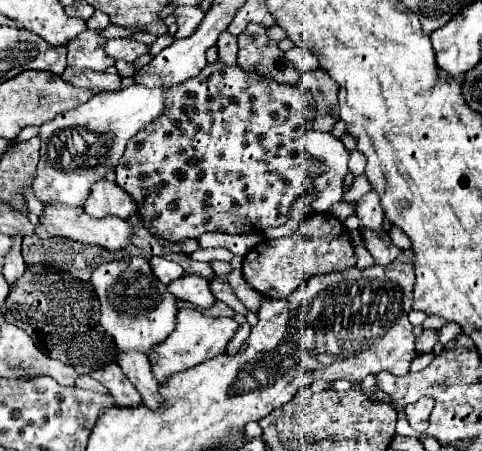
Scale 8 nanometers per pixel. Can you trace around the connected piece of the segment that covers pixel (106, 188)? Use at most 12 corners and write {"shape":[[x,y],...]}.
{"shape":[[108,180],[98,182],[84,206],[92,218],[136,214],[136,204]]}

